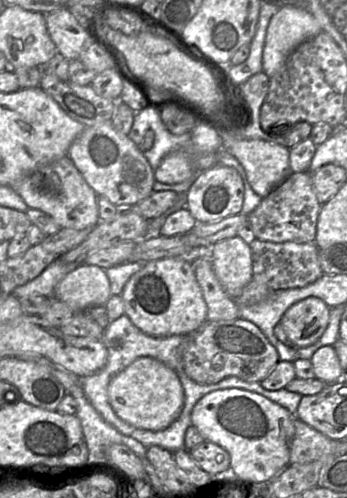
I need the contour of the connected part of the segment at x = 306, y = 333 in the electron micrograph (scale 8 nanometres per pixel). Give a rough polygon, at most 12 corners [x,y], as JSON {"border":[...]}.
{"border":[[310,296],[289,307],[280,324],[298,347],[316,343],[331,308]]}

